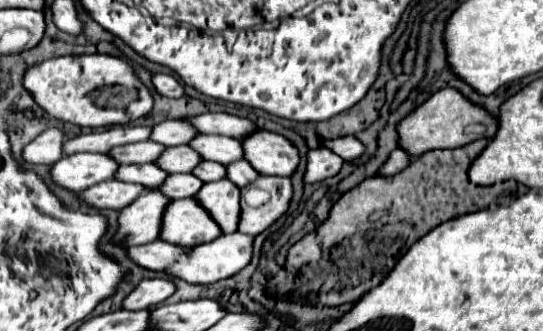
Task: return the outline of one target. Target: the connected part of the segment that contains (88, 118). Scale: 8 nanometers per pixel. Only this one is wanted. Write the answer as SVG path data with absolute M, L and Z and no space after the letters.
M95 53L95 55L67 55L47 59L27 69L23 85L33 93L39 107L43 107L51 117L57 117L61 121L69 121L81 127L109 127L133 121L125 109L109 109L105 105L95 103L97 91L103 93L105 87L109 87L105 85L109 81L141 81L141 79L135 75L135 69L125 59Z

